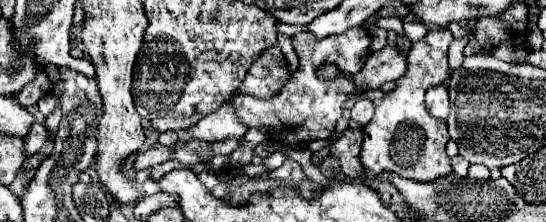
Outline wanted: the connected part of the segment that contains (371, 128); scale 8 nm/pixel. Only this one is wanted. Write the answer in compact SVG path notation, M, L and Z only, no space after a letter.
M428 30L428 34L414 42L408 52L408 70L396 80L396 88L382 96L380 106L374 106L374 118L364 126L364 144L362 144L362 164L366 176L374 178L382 170L396 172L402 178L428 182L438 176L452 172L450 158L446 156L446 144L450 140L444 120L436 120L424 106L424 94L430 86L444 82L450 74L448 68L448 48L452 44L452 32Z

